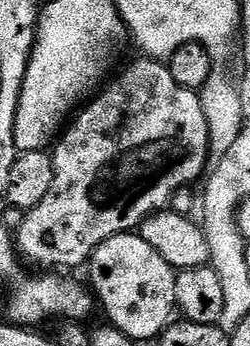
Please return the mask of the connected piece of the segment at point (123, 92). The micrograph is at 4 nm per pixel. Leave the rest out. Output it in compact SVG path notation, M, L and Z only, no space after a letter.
M138 57L138 60L136 60L131 67L124 68L118 76L116 75L117 74L101 88L100 93L95 94L93 98L73 116L72 122L61 132L60 138L53 148L54 180L52 181L52 189L48 189L48 193L45 195L44 201L40 201L40 205L36 205L32 210L26 212L24 225L20 225L20 229L16 233L16 250L25 262L27 259L30 263L47 263L47 265L50 266L47 268L50 269L78 267L81 263L83 266L83 264L89 260L90 254L104 241L108 241L117 235L137 232L139 228L141 228L143 221L145 221L149 215L155 215L158 211L167 210L172 201L172 197L176 193L176 189L184 189L185 187L197 184L197 179L200 178L199 180L201 180L204 172L207 170L207 159L209 157L209 123L205 120L199 92L184 89L184 85L179 85L179 83L176 82L176 77L172 77L170 68L165 62L149 57Z

